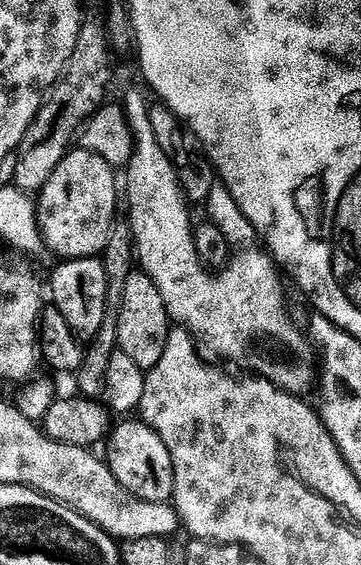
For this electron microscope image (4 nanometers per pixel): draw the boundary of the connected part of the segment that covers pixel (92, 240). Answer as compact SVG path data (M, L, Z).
M73 149L60 161L44 189L38 194L39 220L44 242L60 260L103 255L112 239L116 219L117 171L102 156Z

